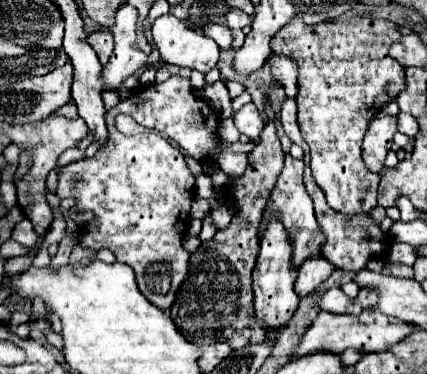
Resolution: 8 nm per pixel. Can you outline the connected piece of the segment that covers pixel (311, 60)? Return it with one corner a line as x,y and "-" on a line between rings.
355,16
343,22
321,22
305,26
301,20
293,20
271,38
271,50
287,56
299,66
299,94
297,94
297,122
303,140
311,148
311,170
317,186
325,192
327,204
343,214
369,214
377,206
379,174
365,168
361,158
361,142
367,126
379,110
397,98
405,88
405,68
389,56
389,46
401,40
401,34
393,22
373,20
369,16

